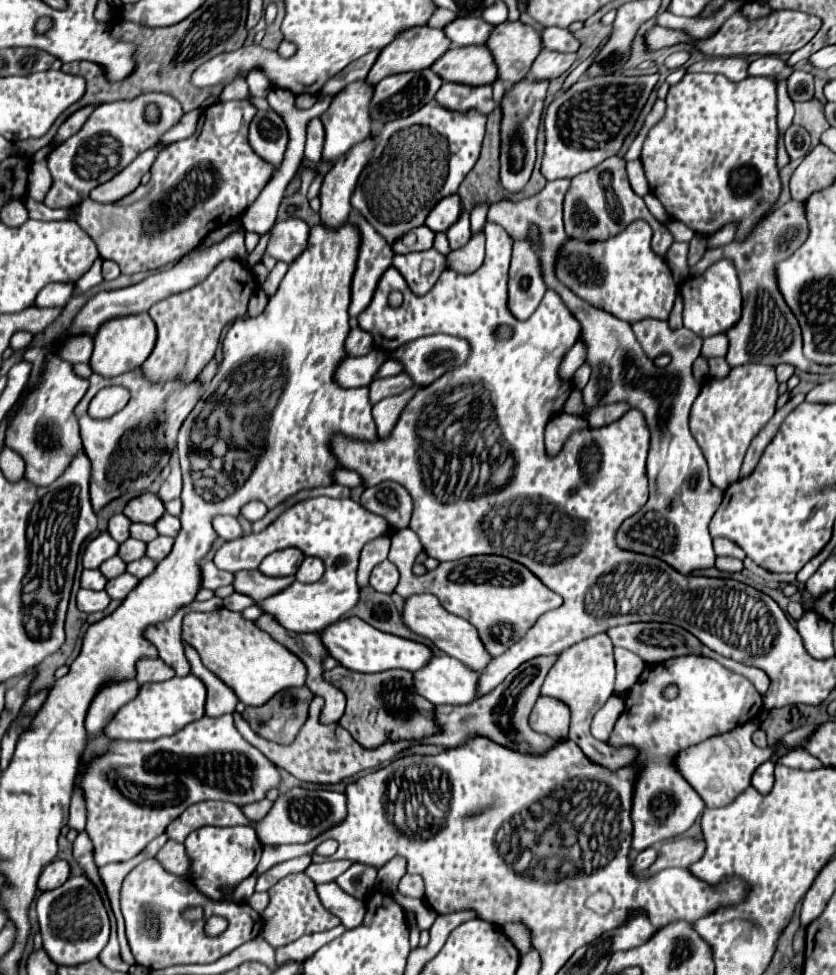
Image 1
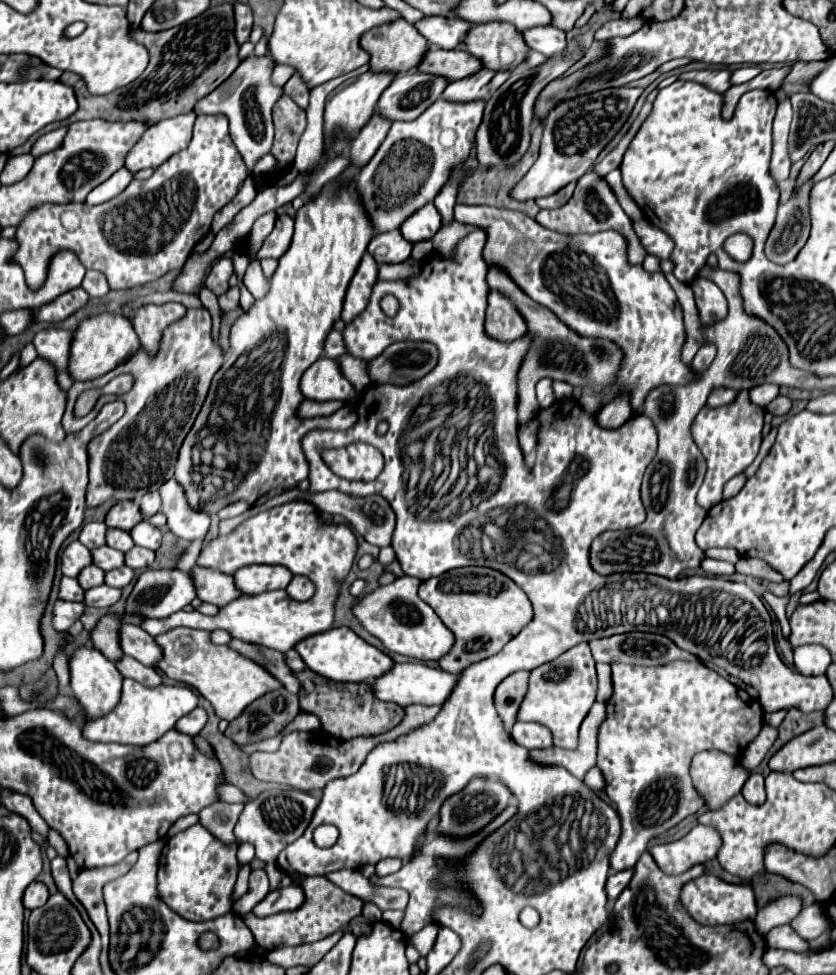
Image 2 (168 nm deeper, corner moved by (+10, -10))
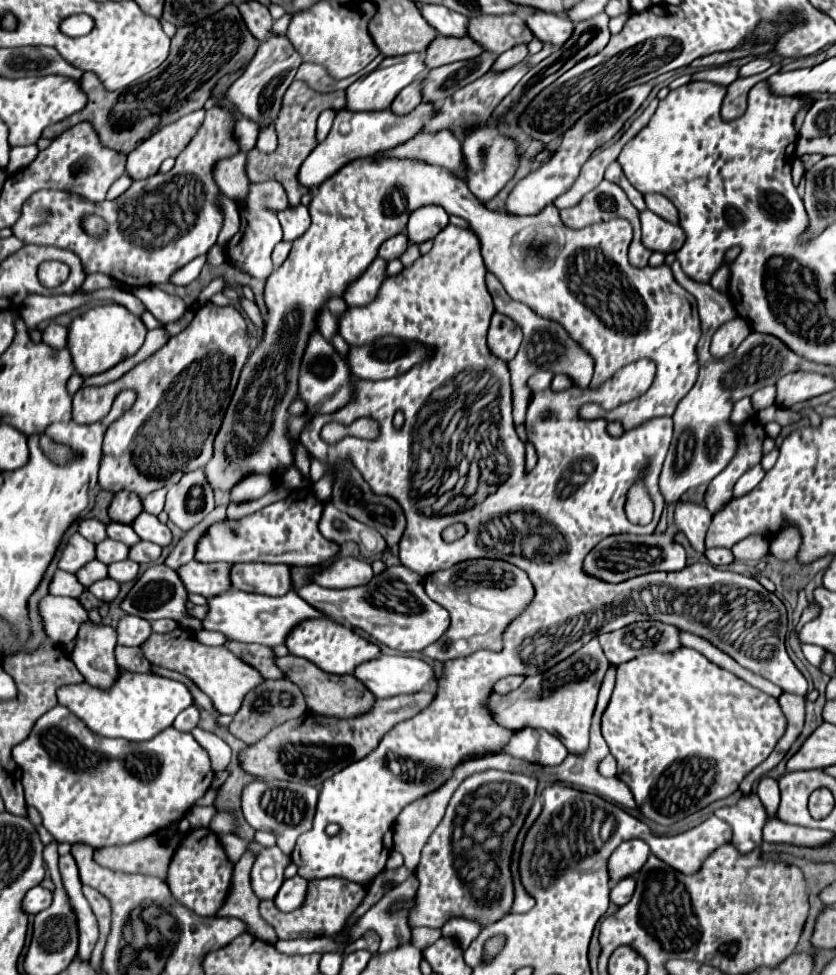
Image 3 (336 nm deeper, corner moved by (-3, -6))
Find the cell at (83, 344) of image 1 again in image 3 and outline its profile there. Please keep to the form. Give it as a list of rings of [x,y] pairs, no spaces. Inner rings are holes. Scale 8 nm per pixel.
[[[51,322],[45,330],[43,330],[43,342],[49,344],[51,348],[65,348],[67,346],[67,334],[69,330],[65,326],[59,326],[55,322]]]

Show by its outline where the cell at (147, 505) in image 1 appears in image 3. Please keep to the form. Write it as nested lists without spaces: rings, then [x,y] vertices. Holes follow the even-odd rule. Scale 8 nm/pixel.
[[[119,492],[115,494],[111,506],[109,506],[109,516],[113,522],[121,524],[131,524],[139,514],[143,512],[141,498],[135,496],[133,492]]]

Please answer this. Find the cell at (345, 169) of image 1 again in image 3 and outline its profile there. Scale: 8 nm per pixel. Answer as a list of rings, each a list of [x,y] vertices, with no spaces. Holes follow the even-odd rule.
[[[415,80],[415,84],[411,84],[411,88],[403,88],[403,92],[399,92],[399,96],[393,100],[389,110],[397,116],[405,116],[413,108],[417,108],[421,102],[423,102],[423,98],[419,98],[419,80]]]

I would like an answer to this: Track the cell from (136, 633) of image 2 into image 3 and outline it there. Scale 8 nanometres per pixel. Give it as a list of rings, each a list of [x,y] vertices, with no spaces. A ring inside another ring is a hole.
[[[123,616],[117,626],[117,644],[141,646],[151,636],[151,624],[139,616]]]

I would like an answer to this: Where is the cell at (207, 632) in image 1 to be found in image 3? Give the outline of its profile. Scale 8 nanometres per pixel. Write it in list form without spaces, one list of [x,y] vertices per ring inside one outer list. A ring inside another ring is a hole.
[[[175,628],[169,634],[151,634],[151,640],[147,640],[147,644],[143,644],[141,650],[153,666],[175,670],[175,672],[187,676],[189,680],[193,680],[213,700],[213,706],[221,714],[233,716],[241,708],[247,692],[257,688],[265,680],[259,674],[259,670],[255,670],[247,662],[239,660],[239,656],[231,654],[231,650],[227,650],[223,646],[205,646],[199,640],[195,640],[193,636],[189,636],[189,632],[185,628]]]

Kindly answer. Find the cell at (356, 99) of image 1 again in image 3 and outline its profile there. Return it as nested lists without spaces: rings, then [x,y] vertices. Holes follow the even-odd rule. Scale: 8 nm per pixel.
[[[405,54],[405,56],[395,56],[395,58],[385,58],[379,66],[385,68],[377,68],[371,74],[367,74],[365,78],[353,82],[345,94],[347,94],[347,110],[355,110],[355,112],[367,112],[367,110],[387,110],[391,106],[391,102],[395,100],[395,96],[409,86],[411,82],[415,82],[415,70],[417,70],[417,78],[421,74],[427,72],[427,66],[423,62],[423,54]]]

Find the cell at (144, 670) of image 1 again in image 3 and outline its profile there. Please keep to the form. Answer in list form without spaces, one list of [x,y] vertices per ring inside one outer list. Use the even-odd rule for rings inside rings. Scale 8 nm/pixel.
[[[117,646],[117,648],[115,648],[115,656],[117,656],[117,664],[119,664],[123,670],[127,670],[127,672],[153,674],[153,666],[151,666],[151,662],[143,656],[141,648]]]

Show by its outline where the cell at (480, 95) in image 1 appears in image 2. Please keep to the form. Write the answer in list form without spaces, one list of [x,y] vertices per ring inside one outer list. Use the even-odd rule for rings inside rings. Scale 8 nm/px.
[[[482,68],[482,72],[478,72],[478,76],[470,76],[470,80],[456,80],[454,84],[450,84],[442,98],[452,100],[452,102],[470,102],[470,100],[488,100],[490,98],[490,90],[488,90],[488,82],[492,80],[496,72],[490,72],[488,68]]]

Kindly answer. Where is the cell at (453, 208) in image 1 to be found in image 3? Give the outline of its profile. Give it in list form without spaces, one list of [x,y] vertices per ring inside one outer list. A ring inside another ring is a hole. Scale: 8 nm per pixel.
[[[423,206],[415,210],[407,224],[407,236],[411,242],[421,244],[435,238],[449,224],[449,214],[441,206]]]

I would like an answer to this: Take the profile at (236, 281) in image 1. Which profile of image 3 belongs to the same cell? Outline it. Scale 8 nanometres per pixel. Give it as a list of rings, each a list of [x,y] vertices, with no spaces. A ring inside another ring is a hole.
[[[143,286],[143,288],[133,288],[131,290],[143,304],[145,308],[165,326],[169,322],[179,320],[185,310],[187,304],[179,298],[179,296],[171,296],[163,290],[159,290],[157,286]]]

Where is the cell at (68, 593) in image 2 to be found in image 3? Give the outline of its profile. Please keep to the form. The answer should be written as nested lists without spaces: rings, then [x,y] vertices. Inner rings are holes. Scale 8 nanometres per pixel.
[[[57,570],[53,576],[53,582],[49,586],[49,592],[53,596],[71,596],[71,598],[79,598],[85,592],[85,586],[77,580],[75,574]]]

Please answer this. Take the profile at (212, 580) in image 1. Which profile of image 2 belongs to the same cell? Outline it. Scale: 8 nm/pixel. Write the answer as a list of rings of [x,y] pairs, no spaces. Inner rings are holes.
[[[146,570],[138,576],[128,600],[126,600],[126,616],[140,618],[168,618],[174,612],[182,610],[196,598],[196,590],[188,572],[180,570]]]

